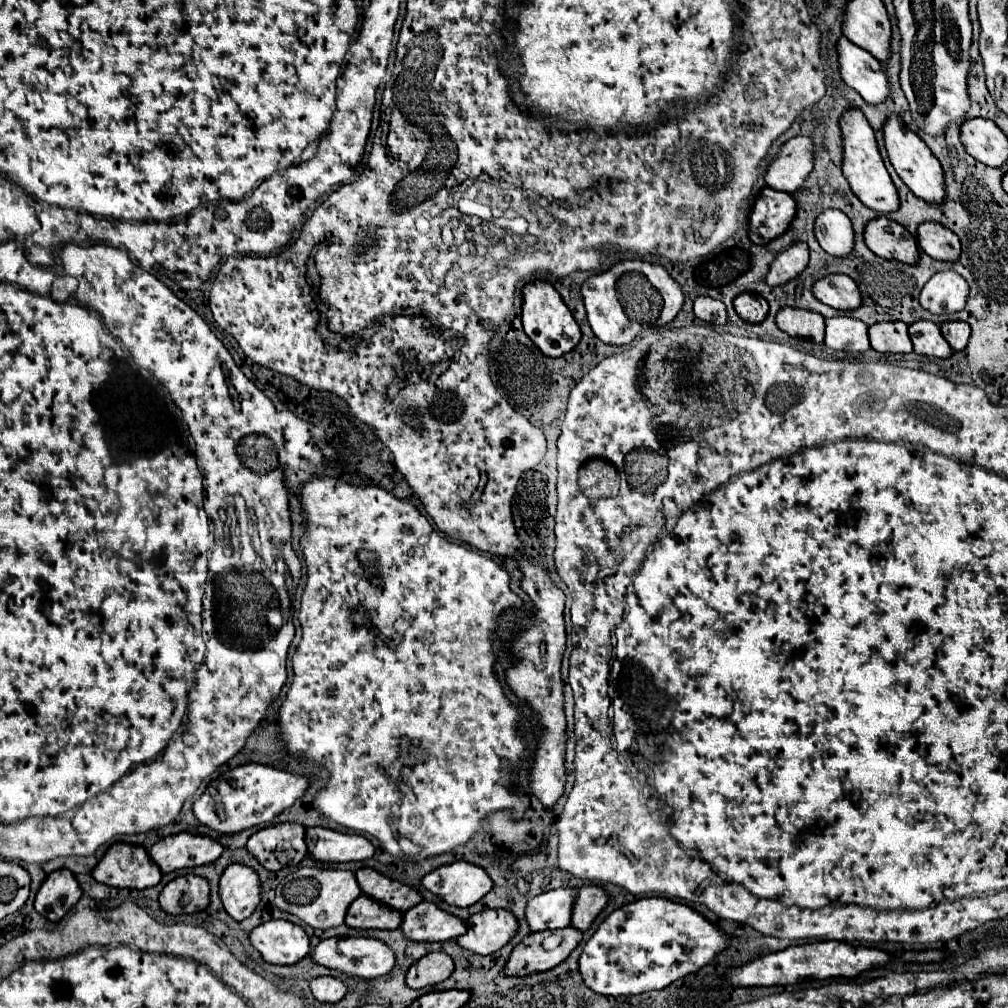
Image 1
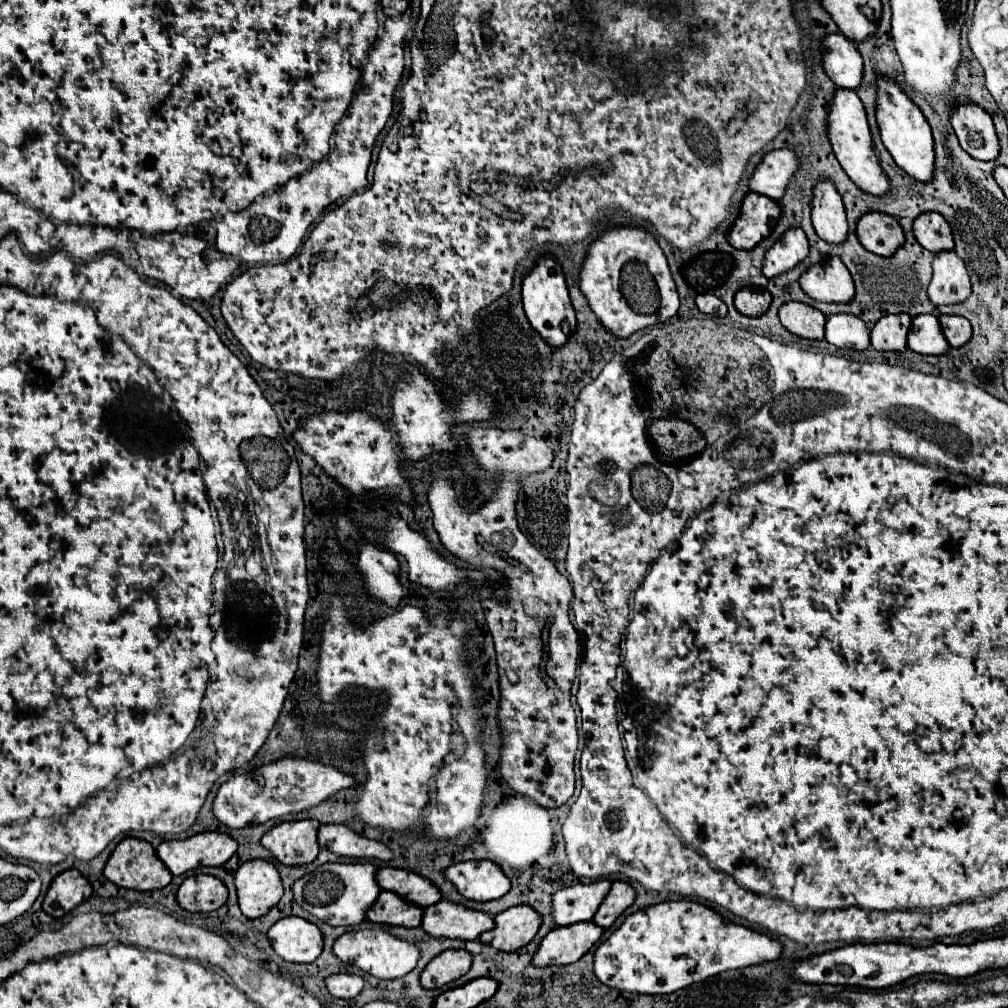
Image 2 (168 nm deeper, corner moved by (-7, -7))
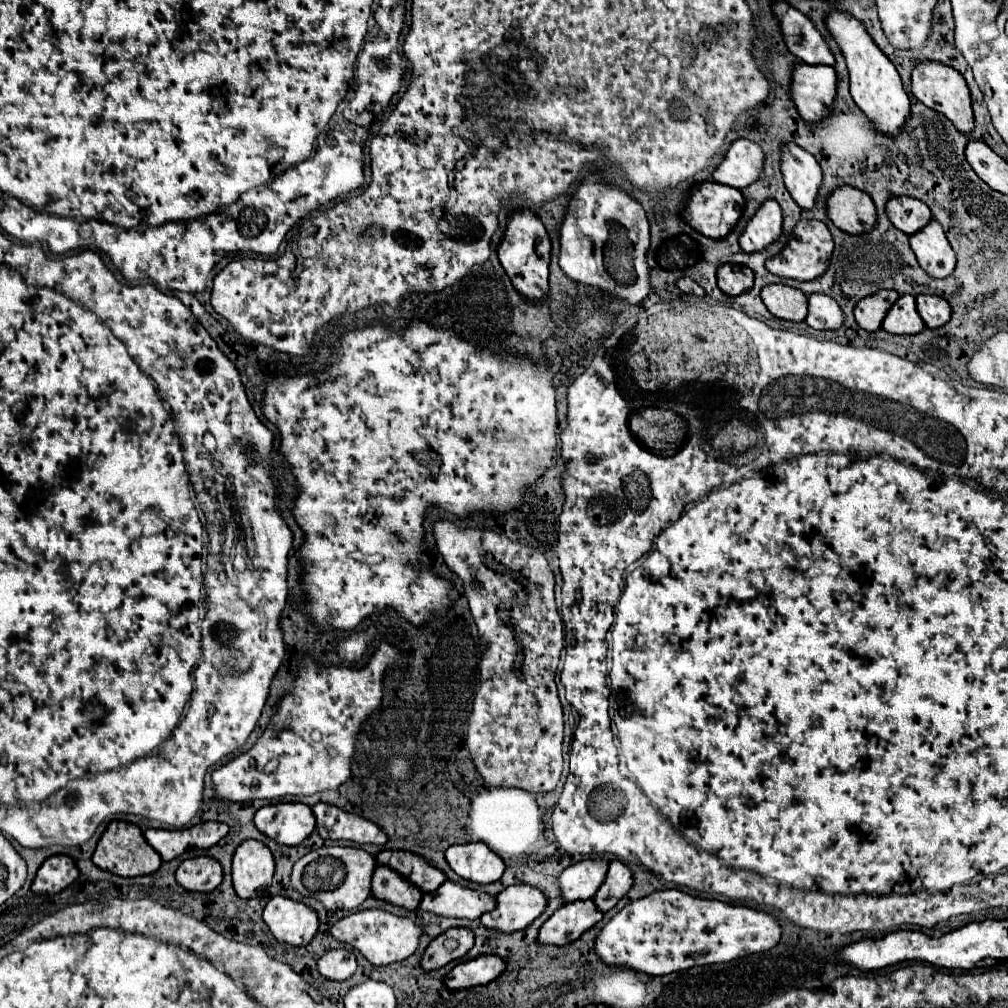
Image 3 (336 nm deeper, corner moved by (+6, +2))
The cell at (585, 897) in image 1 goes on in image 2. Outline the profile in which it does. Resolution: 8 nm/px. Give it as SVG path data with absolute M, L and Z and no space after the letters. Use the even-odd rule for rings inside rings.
M614 881L606 899L598 907L594 921L600 927L608 929L634 903L634 897L636 897L636 891L626 881Z

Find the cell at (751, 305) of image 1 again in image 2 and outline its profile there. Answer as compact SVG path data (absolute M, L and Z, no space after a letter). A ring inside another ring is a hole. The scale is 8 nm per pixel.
M742 287L736 295L734 295L734 303L736 309L748 317L756 317L762 311L766 311L766 307L770 307L772 295L766 289L754 289L754 287Z

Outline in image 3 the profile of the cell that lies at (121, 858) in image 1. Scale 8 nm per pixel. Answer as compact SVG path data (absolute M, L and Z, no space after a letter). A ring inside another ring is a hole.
M113 820L107 830L103 832L97 848L95 848L95 854L93 854L93 862L101 868L101 870L107 870L107 872L113 872L113 874L119 874L119 876L145 876L145 874L153 874L155 870L159 870L161 866L161 856L145 842L143 838L143 832L135 826L135 824L129 824L129 822L123 822L123 820Z

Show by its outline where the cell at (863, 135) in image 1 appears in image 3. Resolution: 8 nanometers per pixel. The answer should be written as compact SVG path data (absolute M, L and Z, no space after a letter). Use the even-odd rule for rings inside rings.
M797 66L793 70L791 96L805 122L823 122L829 114L833 114L837 100L835 70L831 66Z

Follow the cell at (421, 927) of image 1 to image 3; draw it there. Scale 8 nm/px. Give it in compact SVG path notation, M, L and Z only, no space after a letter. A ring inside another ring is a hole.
M443 882L435 892L423 894L423 900L419 904L419 910L433 912L437 916L445 918L467 918L477 920L485 912L491 912L495 908L495 898L479 892L469 890L453 882Z

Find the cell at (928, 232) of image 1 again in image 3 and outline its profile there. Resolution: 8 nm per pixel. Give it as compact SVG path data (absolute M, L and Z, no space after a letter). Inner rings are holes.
M911 196L891 198L887 202L887 216L893 222L893 226L905 234L921 230L921 226L927 226L929 218L933 218L929 206Z

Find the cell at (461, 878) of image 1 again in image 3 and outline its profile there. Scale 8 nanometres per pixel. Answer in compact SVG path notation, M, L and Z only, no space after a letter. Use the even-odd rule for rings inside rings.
M481 842L449 846L445 850L445 860L457 876L477 884L497 882L505 870L503 860Z

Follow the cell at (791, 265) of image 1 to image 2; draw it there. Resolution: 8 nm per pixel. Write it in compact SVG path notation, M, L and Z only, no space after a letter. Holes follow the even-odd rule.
M788 229L780 241L776 241L764 255L762 273L766 277L780 275L782 271L790 271L790 267L798 265L808 255L808 239L802 229Z

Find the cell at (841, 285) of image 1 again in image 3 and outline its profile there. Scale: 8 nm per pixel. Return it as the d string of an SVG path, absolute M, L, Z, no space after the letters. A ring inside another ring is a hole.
M801 220L795 226L793 238L789 240L789 244L775 258L767 260L765 266L771 274L777 274L781 278L811 282L811 280L817 280L821 274L825 274L825 270L829 268L829 262L831 262L831 252L833 252L833 240L831 240L827 226L819 220Z

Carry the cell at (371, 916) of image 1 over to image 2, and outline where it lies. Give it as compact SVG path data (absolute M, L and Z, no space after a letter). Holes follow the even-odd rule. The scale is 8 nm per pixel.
M382 891L378 901L368 911L368 919L374 923L386 925L404 925L404 927L420 927L424 909L402 899L392 891Z

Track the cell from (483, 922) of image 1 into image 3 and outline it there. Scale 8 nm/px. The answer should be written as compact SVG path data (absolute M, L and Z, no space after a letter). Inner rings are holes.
M515 884L497 896L495 910L481 918L483 926L501 932L517 932L527 928L547 906L545 894L529 884Z

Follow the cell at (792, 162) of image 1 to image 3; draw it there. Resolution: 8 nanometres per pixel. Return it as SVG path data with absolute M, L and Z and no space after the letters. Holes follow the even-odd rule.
M739 138L729 146L725 160L713 172L713 180L733 188L751 186L761 176L763 160L765 154L759 144Z

